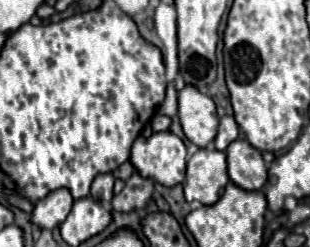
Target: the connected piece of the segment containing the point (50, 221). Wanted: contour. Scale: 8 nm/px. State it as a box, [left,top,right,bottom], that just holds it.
[33,189,75,229]

